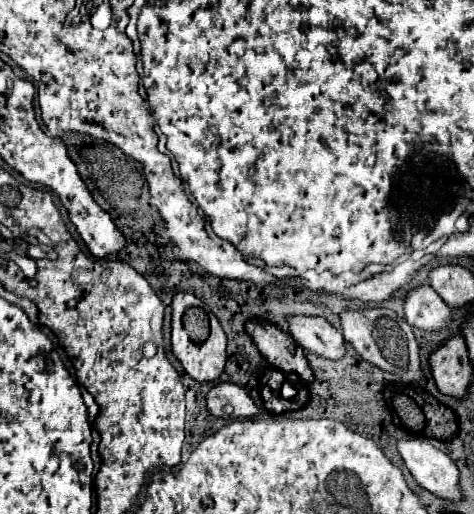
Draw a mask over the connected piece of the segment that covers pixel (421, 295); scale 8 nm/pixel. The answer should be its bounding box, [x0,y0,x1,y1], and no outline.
[404,286,452,332]

